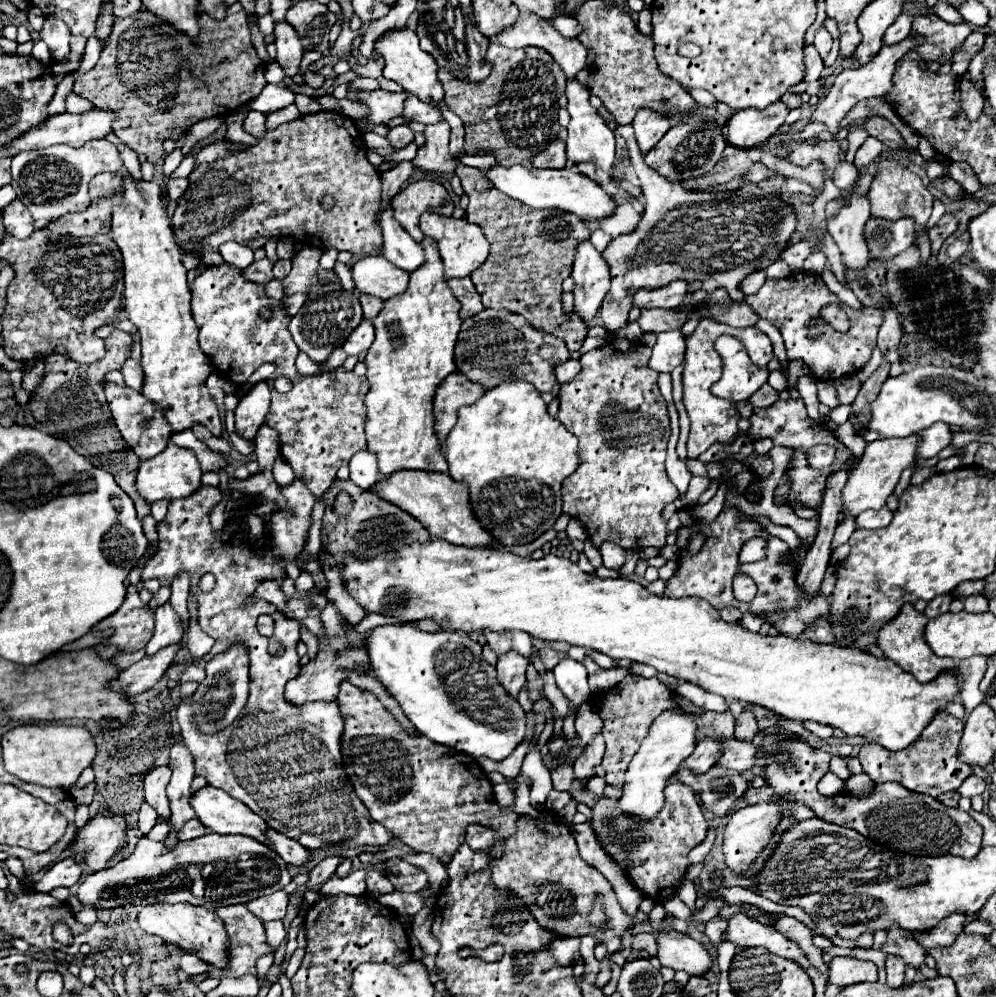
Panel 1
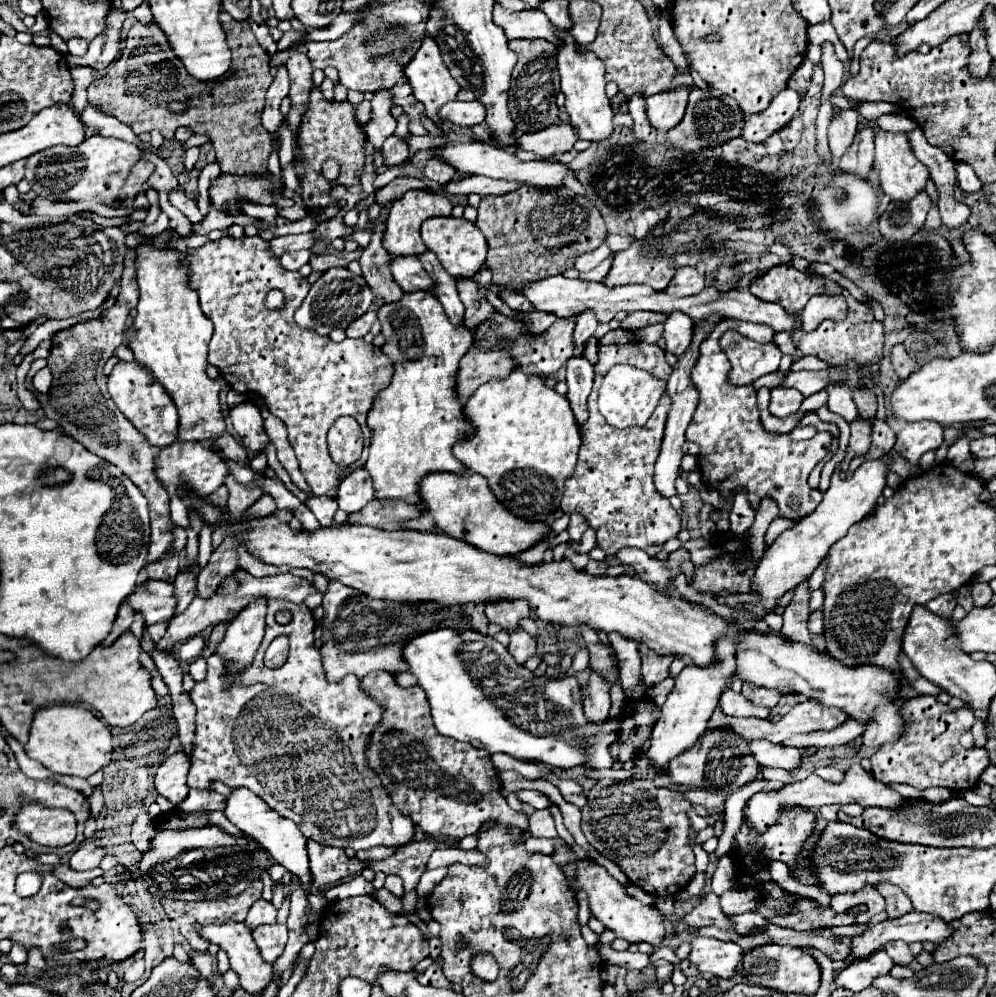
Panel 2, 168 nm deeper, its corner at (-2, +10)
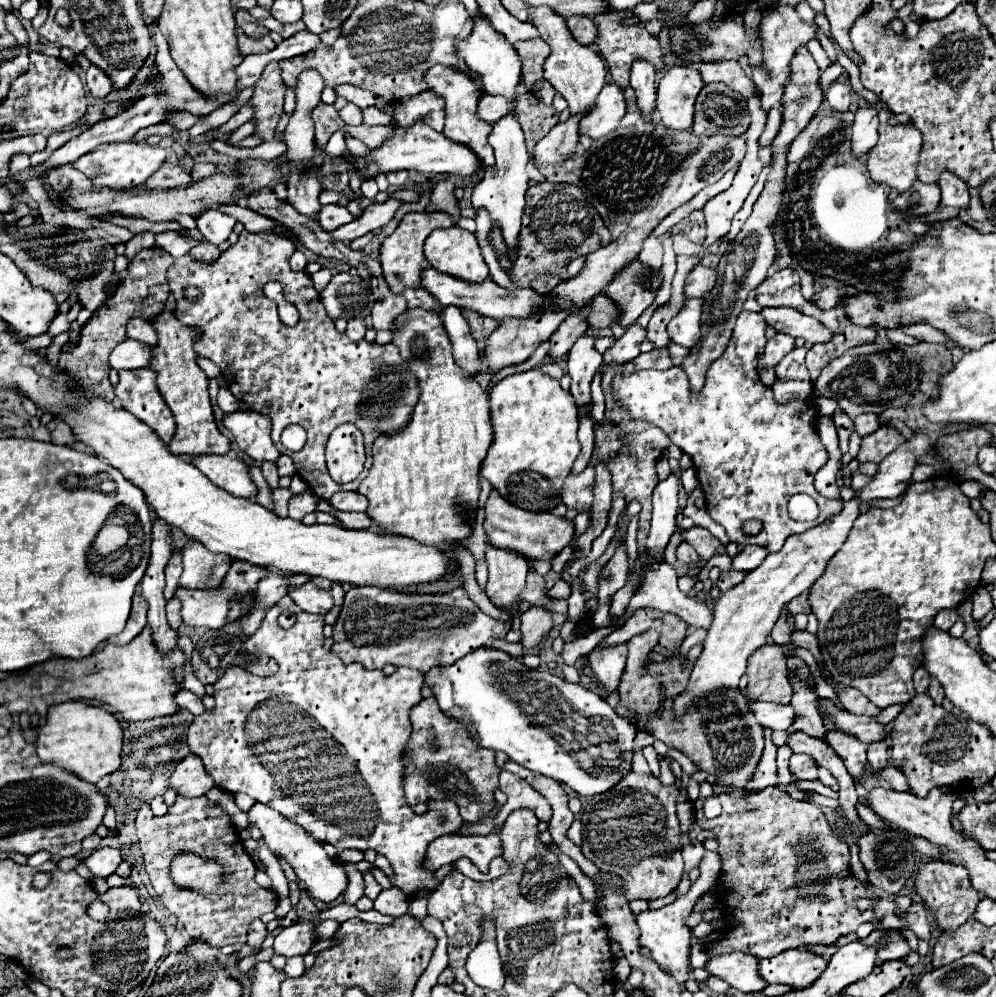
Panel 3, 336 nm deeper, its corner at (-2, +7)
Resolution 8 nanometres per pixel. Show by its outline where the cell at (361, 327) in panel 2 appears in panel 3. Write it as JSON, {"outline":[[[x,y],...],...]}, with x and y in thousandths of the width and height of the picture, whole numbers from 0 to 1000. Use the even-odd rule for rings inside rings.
{"outline":[[[353,319],[349,321],[349,329],[347,329],[347,335],[351,341],[363,341],[365,335],[367,335],[367,325],[363,319]]]}

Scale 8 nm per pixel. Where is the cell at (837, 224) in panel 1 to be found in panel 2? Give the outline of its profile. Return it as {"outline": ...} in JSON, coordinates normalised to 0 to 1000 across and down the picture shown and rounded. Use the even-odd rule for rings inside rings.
{"outline":[[[867,127],[865,131],[859,133],[855,147],[843,159],[841,170],[845,174],[871,180],[871,174],[876,172],[876,163],[878,163],[878,131],[876,127]]]}

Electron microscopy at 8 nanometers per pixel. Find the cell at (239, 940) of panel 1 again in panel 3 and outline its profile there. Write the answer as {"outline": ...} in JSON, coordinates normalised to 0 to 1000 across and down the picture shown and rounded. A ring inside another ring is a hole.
{"outline":[[[295,927],[291,931],[285,931],[275,941],[275,955],[283,957],[287,961],[291,959],[305,959],[311,955],[311,951],[319,945],[317,929],[315,927]]]}

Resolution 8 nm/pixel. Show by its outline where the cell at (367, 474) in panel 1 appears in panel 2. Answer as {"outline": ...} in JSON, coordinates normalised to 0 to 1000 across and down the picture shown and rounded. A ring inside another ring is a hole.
{"outline":[[[357,468],[341,484],[337,503],[343,513],[355,515],[361,513],[371,501],[376,501],[376,486],[371,482],[371,474],[367,472],[367,468]]]}

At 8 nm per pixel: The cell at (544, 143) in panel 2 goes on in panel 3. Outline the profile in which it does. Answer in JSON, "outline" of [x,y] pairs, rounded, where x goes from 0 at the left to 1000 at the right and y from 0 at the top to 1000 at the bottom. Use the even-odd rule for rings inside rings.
{"outline":[[[608,84],[598,98],[596,110],[582,120],[582,134],[588,134],[596,140],[604,138],[616,128],[620,128],[627,114],[629,114],[627,90],[616,84]]]}

